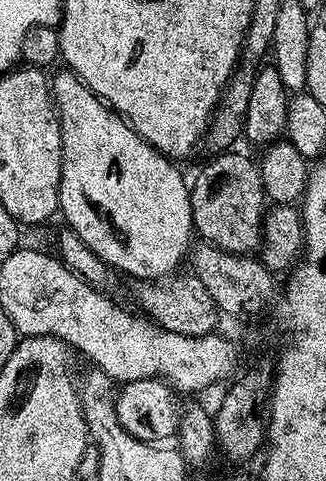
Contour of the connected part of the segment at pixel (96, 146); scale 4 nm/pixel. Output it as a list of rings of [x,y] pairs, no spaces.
[[[62,70],[56,76],[50,77],[51,97],[55,99],[55,110],[59,113],[59,125],[61,126],[61,186],[59,187],[59,212],[67,219],[66,227],[76,232],[108,266],[113,266],[116,273],[132,272],[136,279],[160,281],[165,274],[176,271],[179,264],[179,256],[186,257],[189,252],[187,239],[195,232],[193,214],[188,207],[189,180],[188,177],[179,176],[178,167],[173,166],[172,161],[166,159],[161,153],[156,152],[152,144],[147,144],[145,138],[136,136],[130,127],[125,126],[122,119],[117,118],[114,111],[109,110],[108,105],[100,101],[99,97],[91,95],[88,88],[84,88],[82,80],[78,79],[74,72]]]

